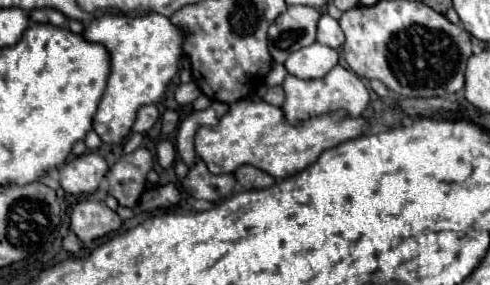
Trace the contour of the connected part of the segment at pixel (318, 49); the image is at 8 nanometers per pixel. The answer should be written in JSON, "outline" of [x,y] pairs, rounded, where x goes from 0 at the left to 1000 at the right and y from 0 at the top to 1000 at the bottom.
{"outline":[[[637,151],[600,179],[584,214],[580,235],[592,263],[612,277],[653,277],[661,270],[682,228],[690,221],[690,186],[657,151]]]}

